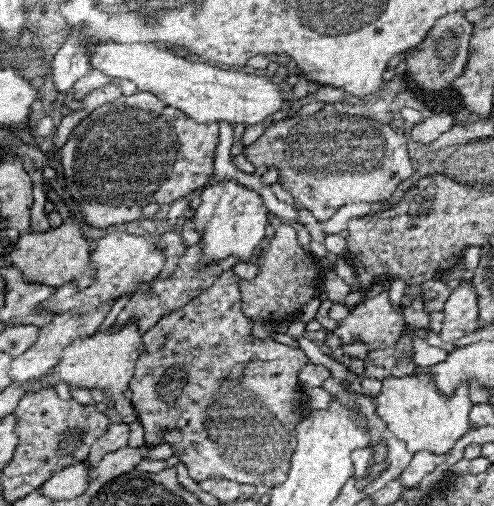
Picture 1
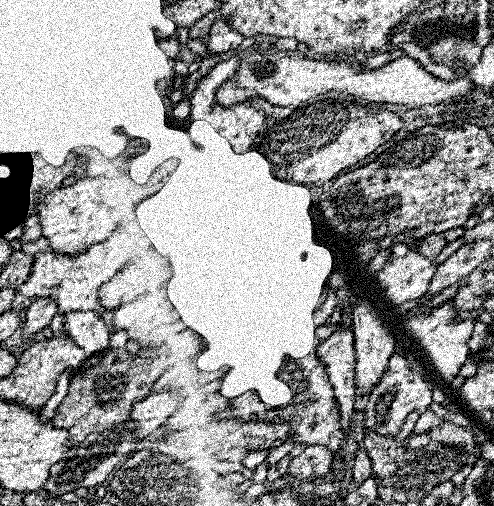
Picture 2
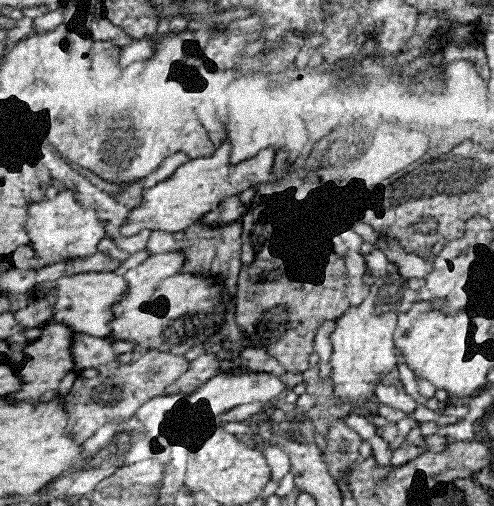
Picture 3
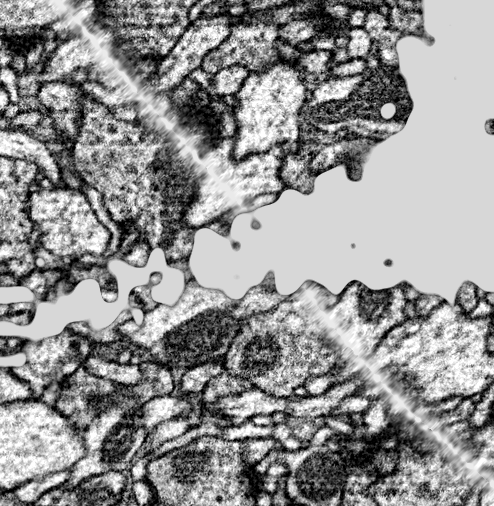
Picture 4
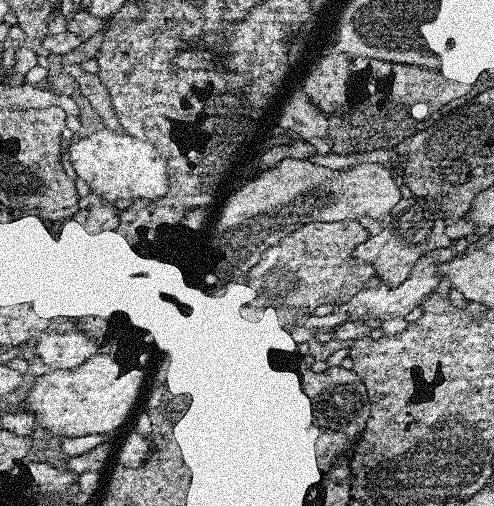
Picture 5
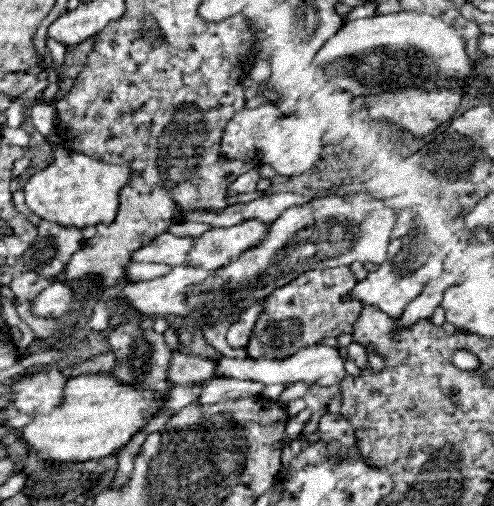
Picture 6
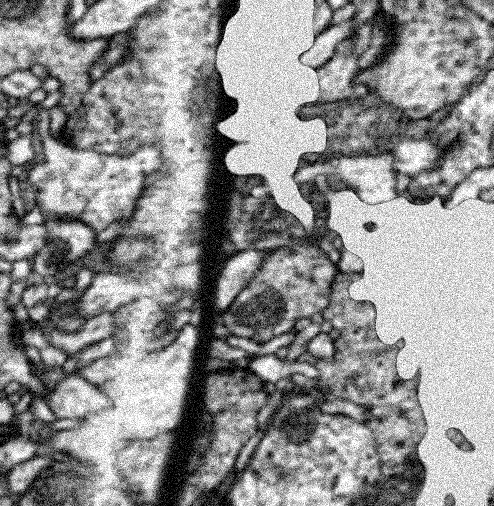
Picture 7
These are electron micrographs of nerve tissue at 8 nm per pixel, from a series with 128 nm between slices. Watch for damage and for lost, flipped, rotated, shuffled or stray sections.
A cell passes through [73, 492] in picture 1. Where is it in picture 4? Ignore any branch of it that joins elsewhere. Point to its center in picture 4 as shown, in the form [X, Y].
[165, 408]

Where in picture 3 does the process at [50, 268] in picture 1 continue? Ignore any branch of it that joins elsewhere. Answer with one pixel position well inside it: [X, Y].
[59, 230]

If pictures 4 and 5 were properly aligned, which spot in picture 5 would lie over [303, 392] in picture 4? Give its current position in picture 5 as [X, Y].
[321, 319]

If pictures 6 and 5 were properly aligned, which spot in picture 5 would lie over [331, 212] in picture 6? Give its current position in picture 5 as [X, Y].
[342, 162]

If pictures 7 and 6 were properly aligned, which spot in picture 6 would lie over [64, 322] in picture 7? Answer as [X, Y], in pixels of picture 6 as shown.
[52, 313]

